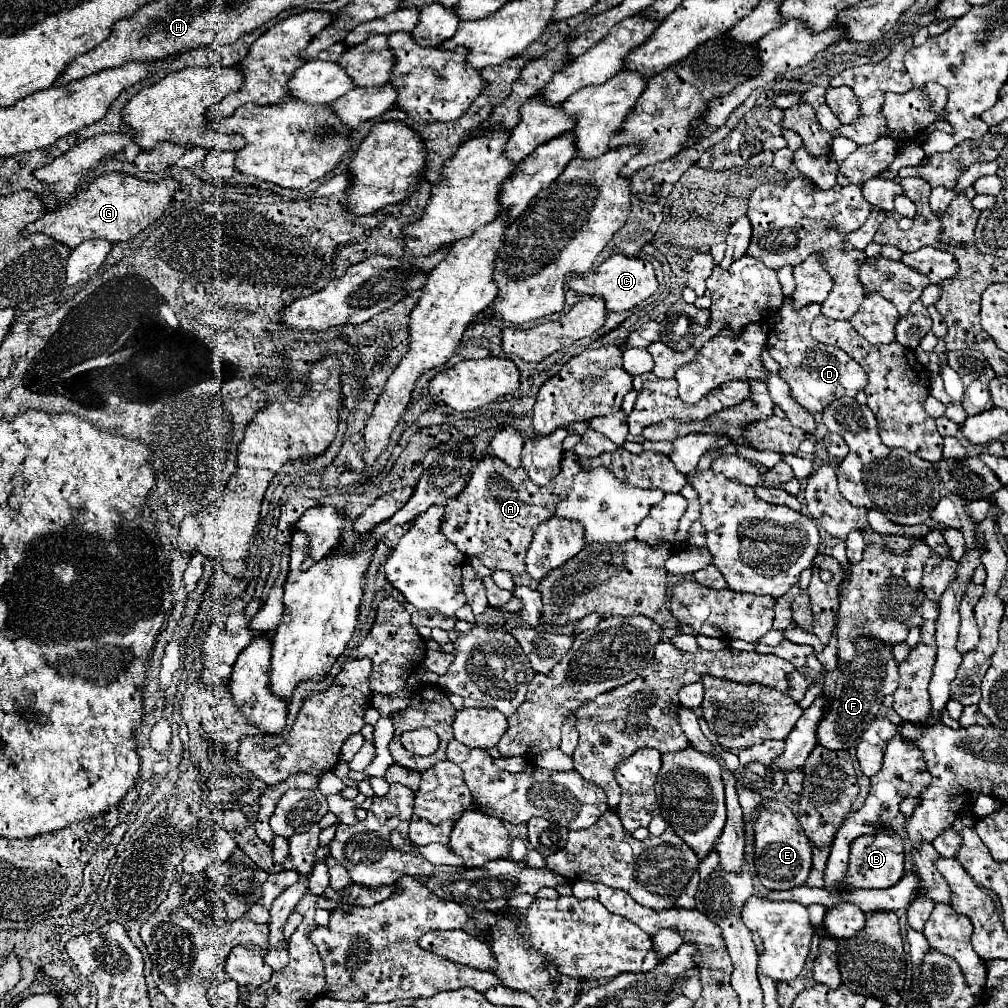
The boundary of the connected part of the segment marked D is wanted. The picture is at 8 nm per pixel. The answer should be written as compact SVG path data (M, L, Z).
M787 297L779 315L781 321L773 325L769 333L767 349L779 365L781 371L779 375L789 383L793 397L801 403L803 409L809 413L819 413L823 411L831 401L849 395L855 397L867 381L867 375L859 363L855 363L845 351L839 351L835 345L823 345L815 341L809 333L813 319L821 313L819 303L811 303L807 307L795 309L793 307L793 297Z

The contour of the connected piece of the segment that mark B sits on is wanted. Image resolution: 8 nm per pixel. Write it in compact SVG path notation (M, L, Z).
M883 827L877 835L865 835L851 843L849 875L845 877L845 881L851 887L859 887L859 889L887 889L903 877L905 873L903 861L905 861L905 853L903 853L901 837L895 831Z

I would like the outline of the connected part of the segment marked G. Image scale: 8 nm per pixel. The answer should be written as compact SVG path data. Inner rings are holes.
M107 173L107 175L101 175L97 177L93 183L89 183L87 189L81 189L77 191L63 207L59 207L57 211L49 211L47 215L39 217L37 221L29 223L27 225L27 235L31 233L45 233L53 239L57 239L59 243L67 245L69 249L75 249L81 241L85 239L109 239L113 243L119 243L119 241L127 241L131 237L135 237L139 231L143 231L145 227L149 227L155 219L159 219L163 215L163 211L167 209L167 205L173 201L173 195L179 191L179 183L177 179L169 177L169 179L161 179L161 181L145 181L145 179L139 179L139 177L133 177L129 173Z

